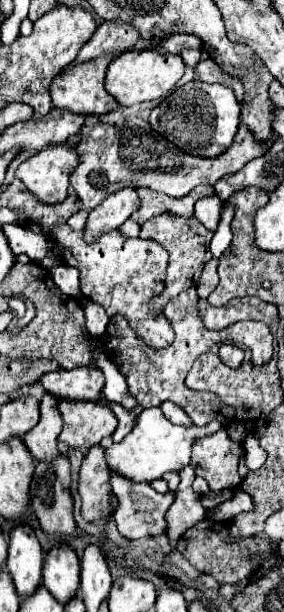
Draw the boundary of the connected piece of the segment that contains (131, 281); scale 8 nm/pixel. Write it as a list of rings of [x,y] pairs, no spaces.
[[[67,224],[53,226],[47,234],[49,240],[61,246],[59,262],[75,266],[79,270],[81,292],[85,298],[97,302],[105,308],[107,316],[123,314],[135,332],[151,348],[167,348],[173,342],[173,328],[169,320],[149,308],[151,298],[159,296],[165,288],[165,270],[167,270],[167,252],[163,246],[143,238],[127,238],[121,230],[109,230],[99,236],[97,242],[85,242],[83,230],[75,232]]]

